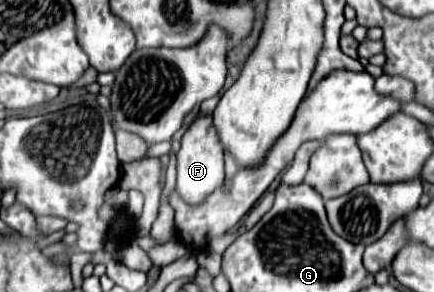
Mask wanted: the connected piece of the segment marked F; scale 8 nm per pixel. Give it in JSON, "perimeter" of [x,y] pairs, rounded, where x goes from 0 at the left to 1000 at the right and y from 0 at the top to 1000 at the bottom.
{"perimeter":[[[454,397],[445,425],[417,473],[417,507],[408,521],[408,658],[435,699],[463,699],[500,637],[514,630],[518,582],[514,582],[514,500],[491,432],[491,404]]]}

